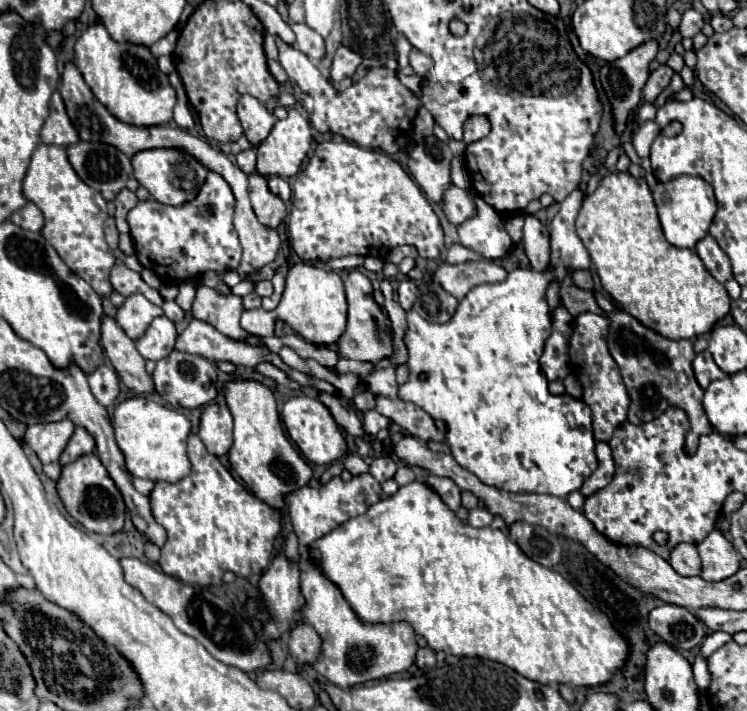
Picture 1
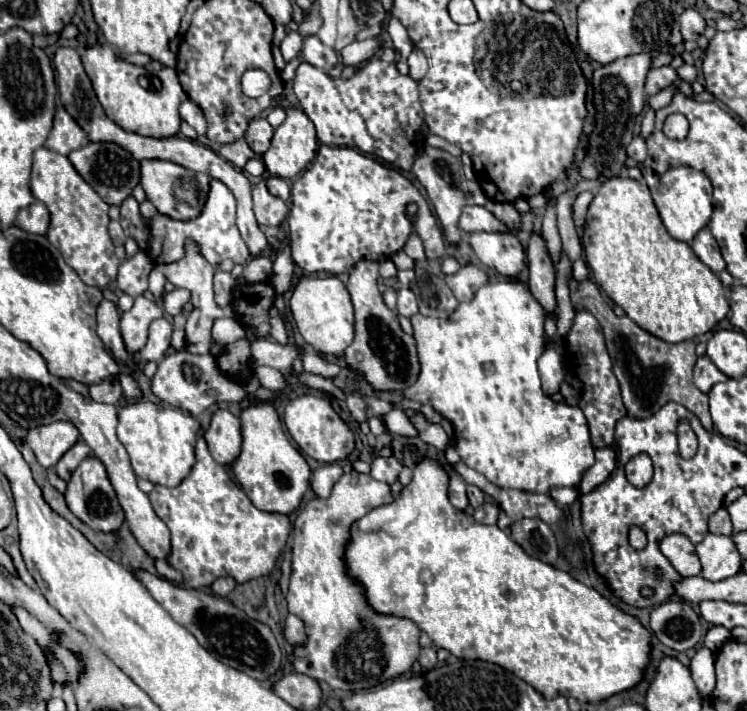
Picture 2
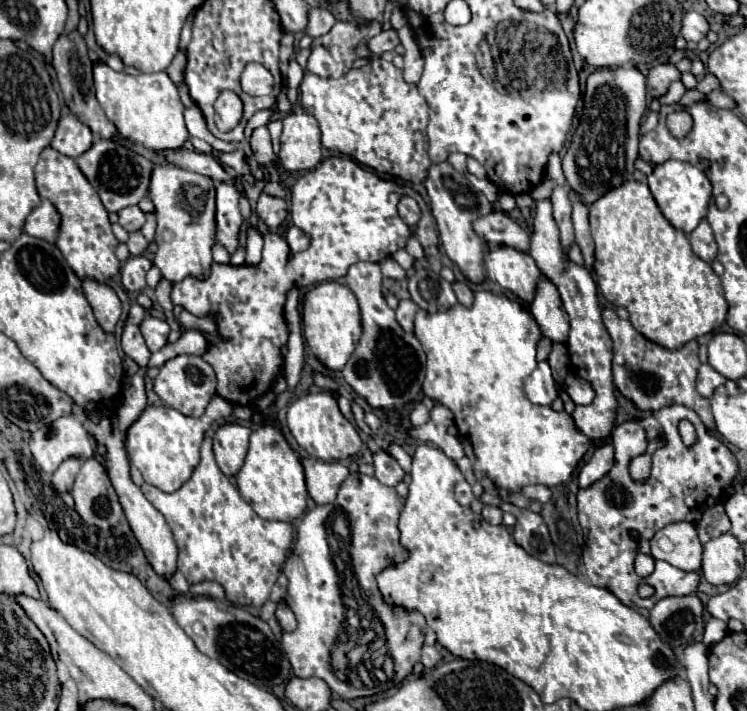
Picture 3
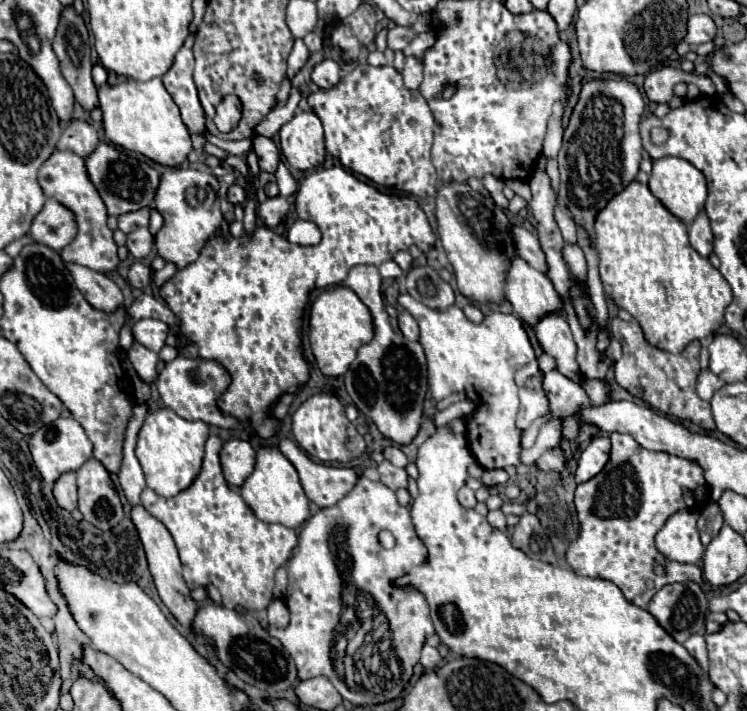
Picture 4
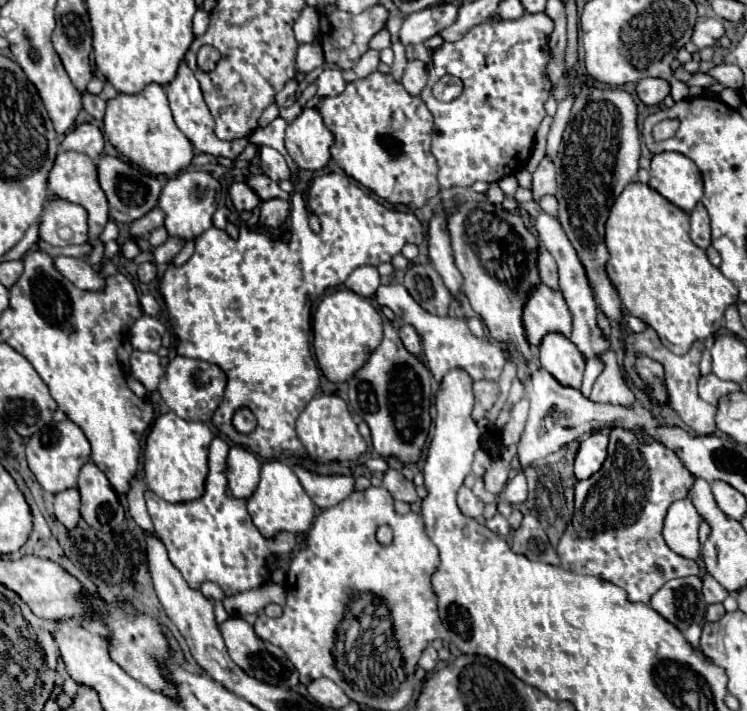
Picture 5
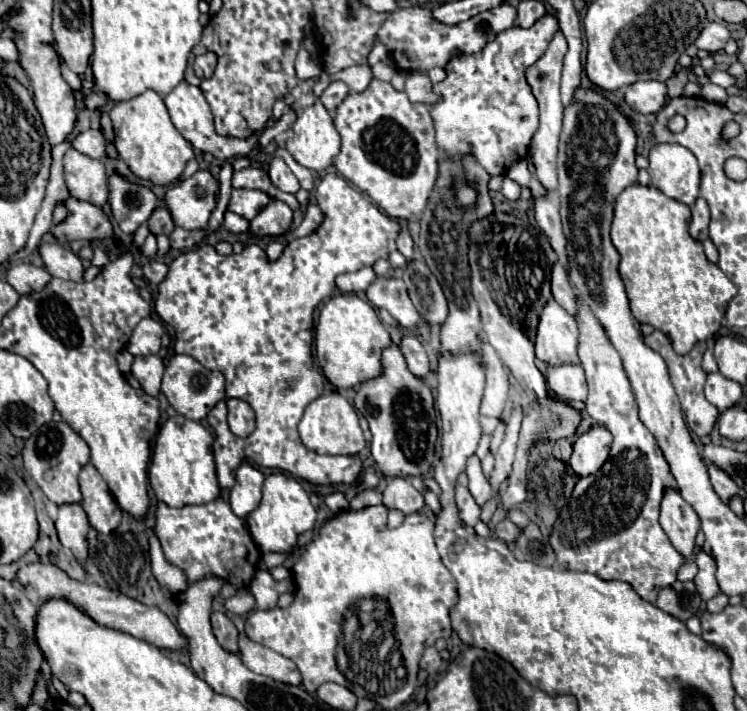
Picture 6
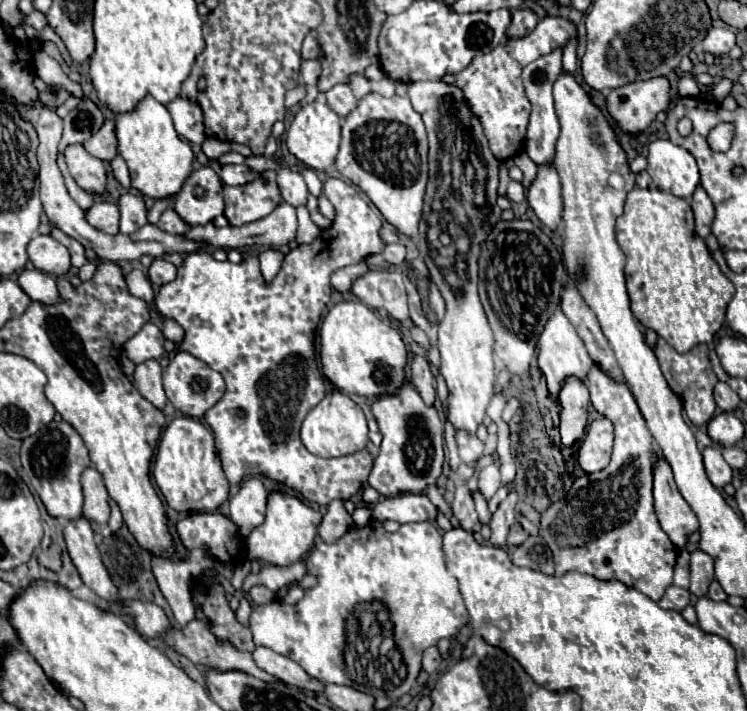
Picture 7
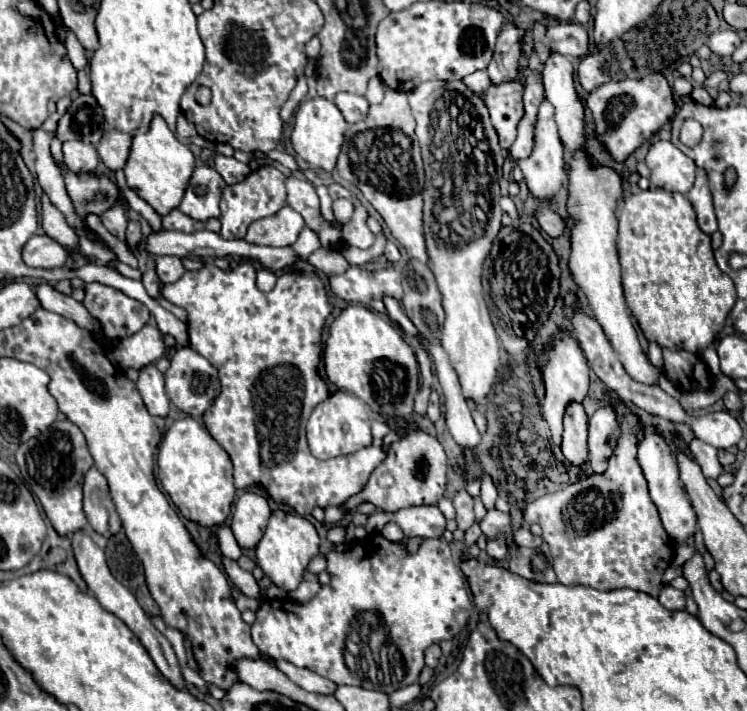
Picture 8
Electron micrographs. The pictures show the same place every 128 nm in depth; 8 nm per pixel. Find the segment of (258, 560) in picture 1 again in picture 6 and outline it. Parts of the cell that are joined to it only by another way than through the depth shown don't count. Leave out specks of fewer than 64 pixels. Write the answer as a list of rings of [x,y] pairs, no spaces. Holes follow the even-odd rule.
[[[326,174],[316,188],[316,202],[324,212],[324,222],[310,236],[292,240],[284,254],[276,262],[268,262],[264,250],[256,244],[246,246],[240,254],[220,256],[210,244],[190,250],[178,256],[170,264],[166,280],[160,284],[158,298],[154,302],[158,316],[172,324],[176,332],[176,352],[192,356],[202,366],[220,370],[226,378],[226,396],[240,398],[248,402],[256,412],[258,430],[252,436],[238,438],[230,432],[226,422],[226,400],[218,402],[214,410],[208,412],[208,424],[216,432],[212,447],[216,460],[216,474],[220,488],[234,486],[234,474],[238,470],[238,458],[242,456],[262,468],[274,468],[294,478],[302,478],[314,486],[338,486],[354,484],[362,472],[362,460],[358,456],[320,456],[308,450],[298,438],[296,426],[304,414],[304,408],[322,396],[324,376],[320,368],[314,368],[312,340],[314,340],[314,310],[336,290],[334,278],[342,272],[354,272],[364,266],[372,266],[378,258],[388,258],[396,250],[396,236],[400,224],[386,214],[382,214],[370,200],[364,198],[360,190],[348,184],[338,174]],[[221,497],[204,505],[184,508],[170,508],[164,502],[158,502],[156,536],[168,562],[182,568],[190,584],[204,576],[220,576],[238,588],[244,588],[250,584],[258,566],[258,562],[252,560],[260,560],[260,550],[250,538],[246,520],[236,516]]]

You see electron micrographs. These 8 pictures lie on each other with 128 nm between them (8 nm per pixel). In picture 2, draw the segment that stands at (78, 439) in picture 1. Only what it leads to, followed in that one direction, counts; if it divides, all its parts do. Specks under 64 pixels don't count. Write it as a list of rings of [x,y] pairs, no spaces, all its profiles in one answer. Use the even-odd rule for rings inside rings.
[[[80,440],[76,446],[72,446],[72,448],[60,458],[58,466],[54,466],[54,472],[56,472],[64,482],[68,482],[72,470],[76,470],[76,466],[78,466],[86,456],[90,456],[90,448],[86,446],[84,440]]]

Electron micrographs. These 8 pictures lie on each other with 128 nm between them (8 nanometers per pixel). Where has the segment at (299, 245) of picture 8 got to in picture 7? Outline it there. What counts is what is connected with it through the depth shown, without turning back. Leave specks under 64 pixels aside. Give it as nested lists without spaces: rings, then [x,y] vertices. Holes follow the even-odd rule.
[[[298,206],[298,234],[296,234],[296,244],[304,244],[304,242],[312,242],[312,238],[316,238],[316,234],[320,234],[320,228],[310,220],[310,214],[304,206]]]

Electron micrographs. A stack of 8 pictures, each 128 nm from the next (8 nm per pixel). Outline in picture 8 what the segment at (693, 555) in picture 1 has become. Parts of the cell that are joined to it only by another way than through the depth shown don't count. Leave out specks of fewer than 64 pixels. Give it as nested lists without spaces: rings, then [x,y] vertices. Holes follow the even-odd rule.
[[[642,426],[642,434],[640,434],[640,442],[638,442],[638,462],[640,462],[640,468],[642,468],[644,478],[648,482],[650,498],[660,512],[664,530],[668,532],[668,536],[674,542],[678,542],[678,544],[684,542],[696,530],[696,514],[694,514],[690,500],[686,498],[686,492],[682,488],[674,454],[672,454],[670,446],[666,444],[664,436],[658,434],[656,428],[652,428],[652,426]]]

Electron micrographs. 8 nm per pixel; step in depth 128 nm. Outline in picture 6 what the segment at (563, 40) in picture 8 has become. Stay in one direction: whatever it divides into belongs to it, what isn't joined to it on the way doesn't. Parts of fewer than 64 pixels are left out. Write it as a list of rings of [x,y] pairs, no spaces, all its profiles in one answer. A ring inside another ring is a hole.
[[[542,16],[532,28],[524,30],[520,26],[508,28],[500,32],[492,44],[486,44],[486,48],[472,56],[456,56],[446,64],[446,80],[434,86],[434,92],[442,96],[440,102],[430,106],[430,114],[434,118],[436,126],[436,144],[438,150],[448,154],[466,154],[472,152],[478,162],[488,170],[490,176],[504,174],[506,168],[516,164],[518,160],[526,158],[530,140],[538,128],[538,104],[532,96],[532,90],[524,78],[524,70],[534,64],[548,48],[550,40],[558,32],[558,18],[556,16]]]

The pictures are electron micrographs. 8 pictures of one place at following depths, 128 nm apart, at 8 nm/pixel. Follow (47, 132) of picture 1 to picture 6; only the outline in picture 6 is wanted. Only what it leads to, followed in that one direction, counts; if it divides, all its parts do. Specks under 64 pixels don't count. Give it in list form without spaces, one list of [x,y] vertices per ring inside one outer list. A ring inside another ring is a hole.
[[[84,130],[84,132],[80,132],[78,136],[74,136],[72,146],[78,152],[82,152],[82,154],[86,154],[90,158],[98,158],[98,160],[104,158],[104,154],[106,154],[106,140],[104,140],[100,130]]]

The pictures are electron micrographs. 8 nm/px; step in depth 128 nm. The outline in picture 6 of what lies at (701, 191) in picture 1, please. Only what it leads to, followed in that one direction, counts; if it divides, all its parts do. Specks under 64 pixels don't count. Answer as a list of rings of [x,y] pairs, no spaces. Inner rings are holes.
[[[654,144],[648,160],[652,186],[688,206],[698,198],[700,168],[688,148],[680,144]]]

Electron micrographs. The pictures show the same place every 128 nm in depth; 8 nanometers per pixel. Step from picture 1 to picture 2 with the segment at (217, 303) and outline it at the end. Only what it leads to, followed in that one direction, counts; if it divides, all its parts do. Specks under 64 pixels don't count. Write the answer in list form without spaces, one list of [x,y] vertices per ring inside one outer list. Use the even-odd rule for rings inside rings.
[[[186,242],[184,244],[184,258],[180,258],[180,262],[170,262],[168,266],[156,266],[170,284],[174,284],[176,288],[186,288],[190,290],[192,294],[192,304],[194,304],[194,310],[188,314],[188,322],[186,322],[186,346],[184,350],[186,352],[192,352],[192,354],[208,354],[210,347],[213,345],[211,338],[212,322],[214,318],[236,318],[232,306],[226,306],[226,308],[220,308],[216,306],[214,302],[214,288],[212,288],[212,276],[214,276],[214,266],[208,264],[208,260],[200,254],[196,242]]]

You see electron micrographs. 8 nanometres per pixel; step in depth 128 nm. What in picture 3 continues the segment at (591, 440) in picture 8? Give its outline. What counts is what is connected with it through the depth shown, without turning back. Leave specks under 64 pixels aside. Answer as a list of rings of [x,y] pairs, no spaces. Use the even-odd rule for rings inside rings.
[[[610,444],[598,446],[578,472],[580,488],[588,488],[596,480],[600,480],[612,468],[612,464],[614,464],[614,448]]]

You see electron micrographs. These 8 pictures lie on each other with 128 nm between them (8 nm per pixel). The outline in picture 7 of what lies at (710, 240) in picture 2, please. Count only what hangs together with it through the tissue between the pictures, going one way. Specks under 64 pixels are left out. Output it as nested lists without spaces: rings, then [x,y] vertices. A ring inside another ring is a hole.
[[[702,186],[696,188],[690,204],[692,204],[692,210],[694,210],[694,218],[696,218],[696,234],[706,238],[710,234],[710,228],[712,228],[714,206],[712,206],[712,200],[708,198],[708,194]]]

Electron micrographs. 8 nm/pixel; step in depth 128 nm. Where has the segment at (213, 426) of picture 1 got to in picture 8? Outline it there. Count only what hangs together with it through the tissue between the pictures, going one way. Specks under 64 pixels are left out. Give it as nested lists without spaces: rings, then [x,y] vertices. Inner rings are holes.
[[[246,492],[234,502],[232,510],[232,532],[240,548],[252,550],[256,542],[264,536],[264,526],[268,524],[268,518],[272,516],[272,510],[268,506],[268,500],[260,494]]]

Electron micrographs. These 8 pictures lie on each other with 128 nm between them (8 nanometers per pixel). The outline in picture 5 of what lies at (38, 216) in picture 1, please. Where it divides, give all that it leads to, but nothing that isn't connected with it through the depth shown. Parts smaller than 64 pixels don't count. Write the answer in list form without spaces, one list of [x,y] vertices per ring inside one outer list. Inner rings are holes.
[[[68,200],[46,202],[40,218],[40,238],[52,246],[88,242],[88,212]]]

